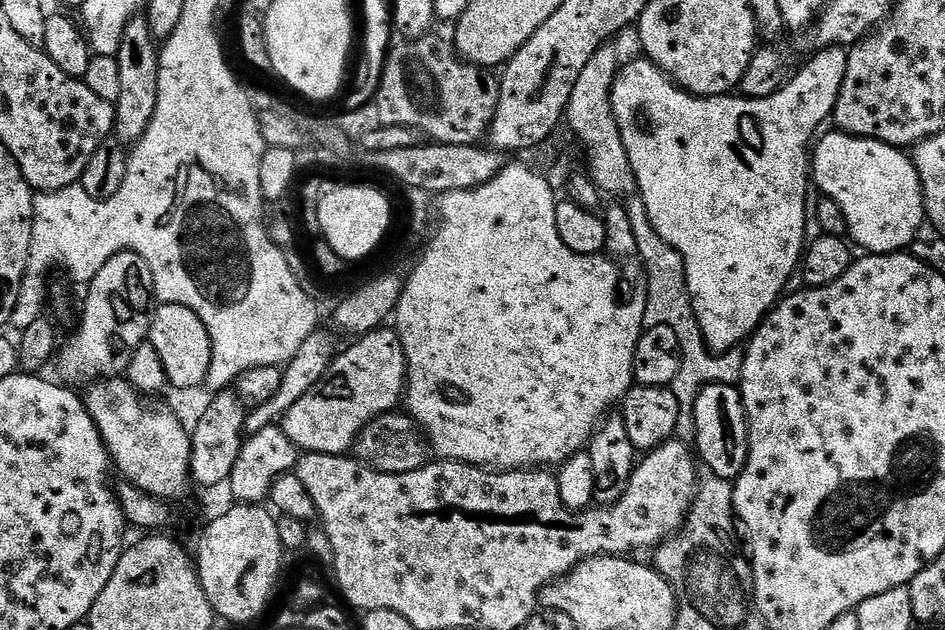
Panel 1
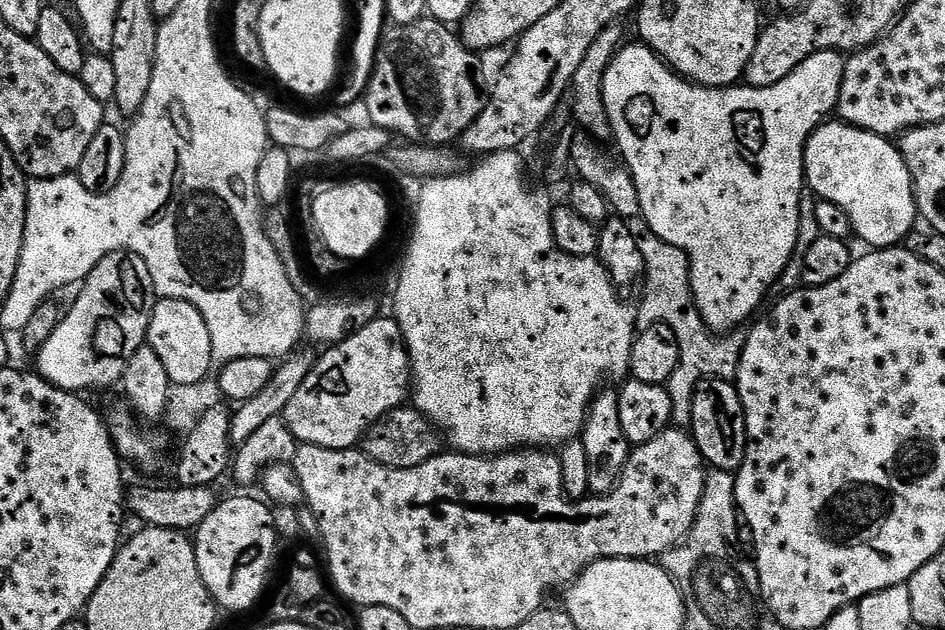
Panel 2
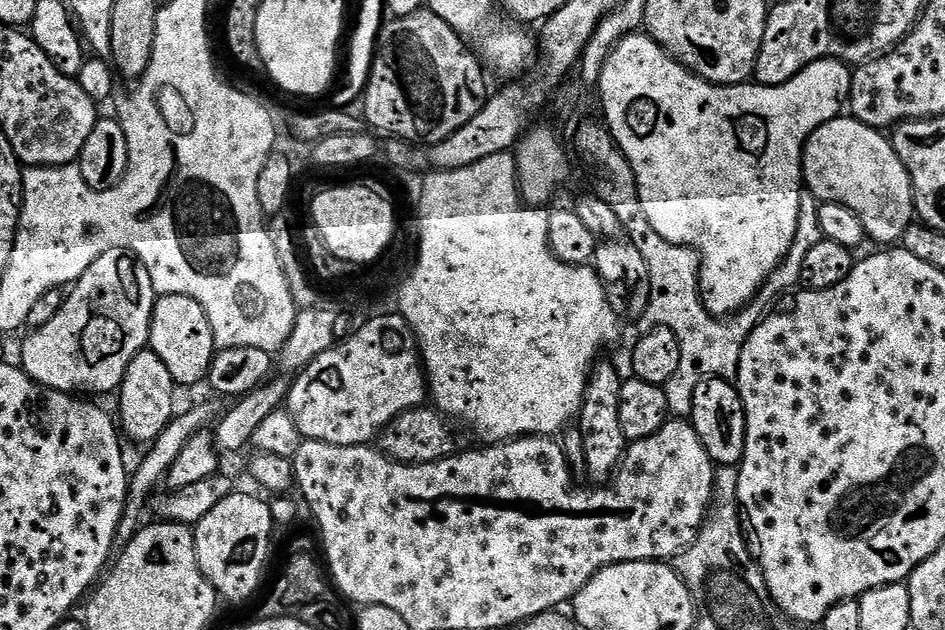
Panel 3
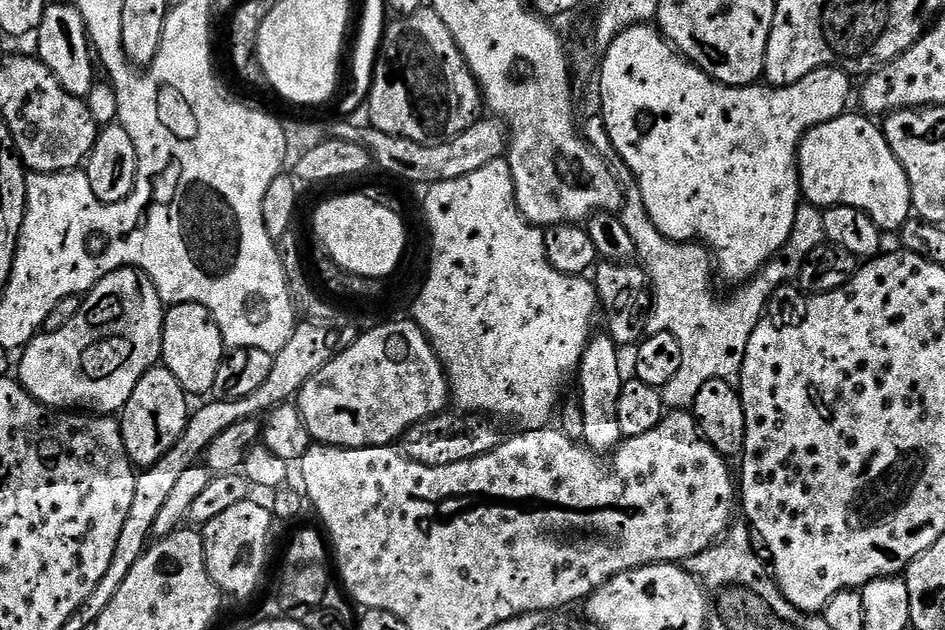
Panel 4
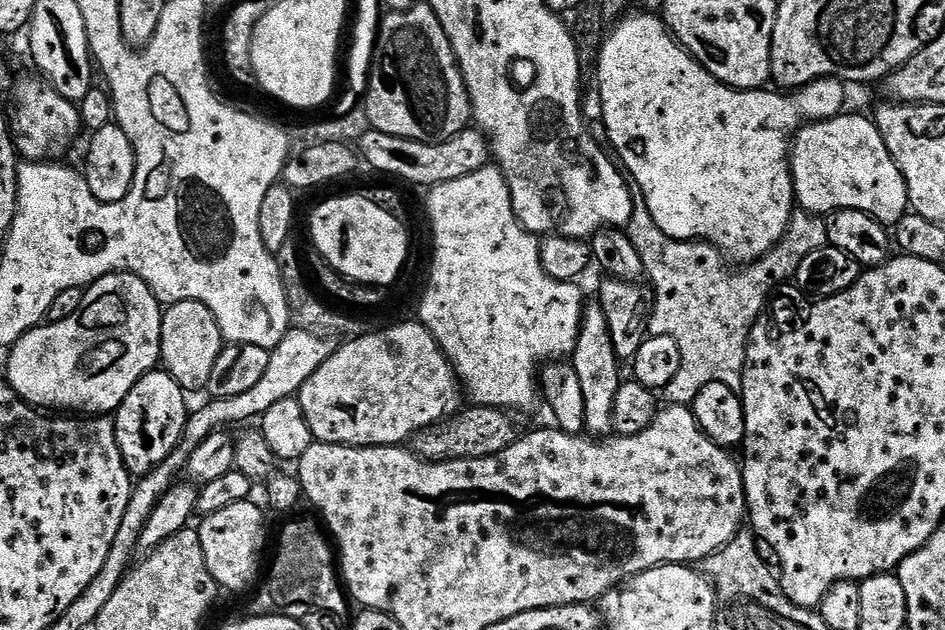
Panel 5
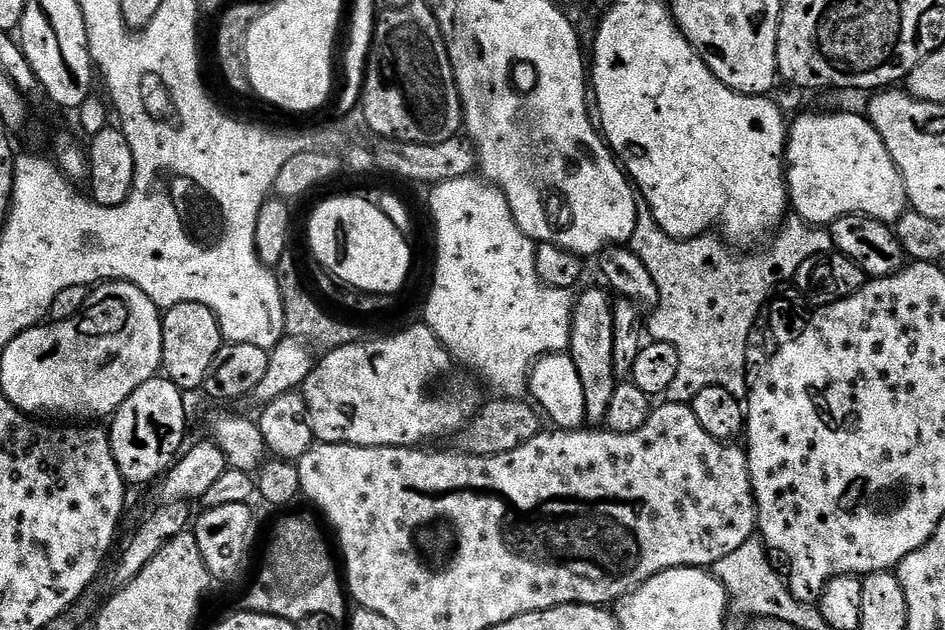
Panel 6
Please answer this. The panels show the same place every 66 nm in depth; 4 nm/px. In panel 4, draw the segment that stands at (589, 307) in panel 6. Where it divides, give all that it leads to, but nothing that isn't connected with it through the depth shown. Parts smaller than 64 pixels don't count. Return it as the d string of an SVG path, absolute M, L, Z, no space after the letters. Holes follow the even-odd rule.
M607 334L593 335L580 359L580 397L578 403L582 410L583 443L591 452L610 454L620 447L622 437L618 430L618 398L622 394L625 373L620 373L621 349Z

